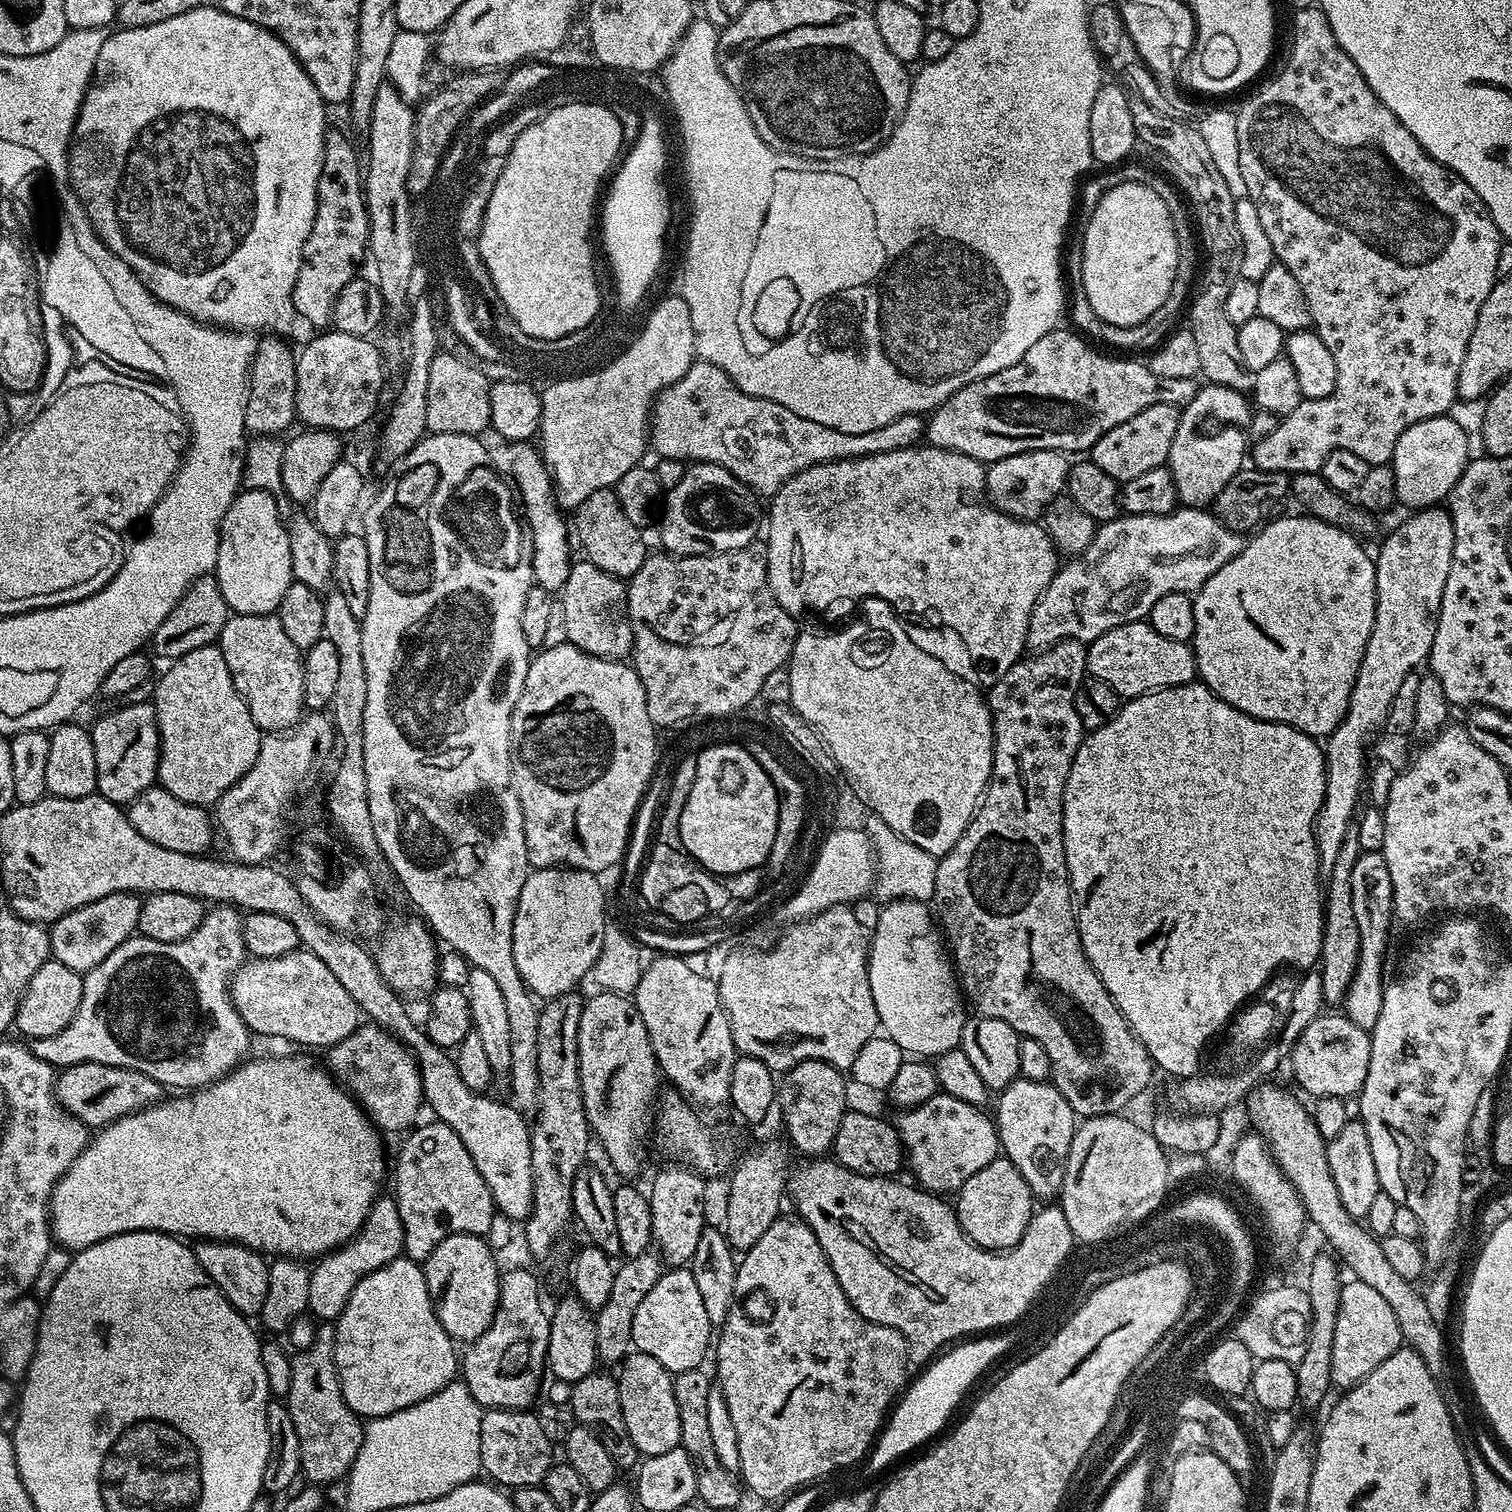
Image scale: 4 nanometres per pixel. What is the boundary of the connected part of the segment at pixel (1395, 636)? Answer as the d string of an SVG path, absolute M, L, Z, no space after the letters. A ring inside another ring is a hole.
M1444 506L1422 508L1408 514L1408 517L1385 538L1380 553L1375 553L1376 613L1370 642L1366 642L1366 654L1362 654L1362 666L1358 666L1358 678L1350 694L1348 712L1323 745L1326 762L1326 794L1316 815L1314 826L1314 842L1318 850L1321 877L1327 878L1330 870L1334 870L1334 862L1338 860L1338 850L1342 850L1346 834L1353 829L1354 815L1358 810L1356 802L1360 794L1362 798L1362 791L1366 786L1366 769L1370 764L1368 743L1376 731L1379 733L1383 729L1386 714L1390 714L1390 702L1394 702L1394 694L1398 694L1402 681L1413 675L1419 664L1423 665L1427 661L1434 646L1434 630L1438 626L1438 614L1442 606L1442 590L1446 586L1446 577L1450 575L1450 562L1453 558L1454 522L1452 513Z

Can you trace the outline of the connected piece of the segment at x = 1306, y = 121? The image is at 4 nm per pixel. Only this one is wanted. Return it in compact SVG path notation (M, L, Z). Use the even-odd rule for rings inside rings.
M1318 6L1298 8L1295 9L1294 15L1296 17L1292 20L1292 53L1289 54L1288 61L1284 64L1284 69L1269 84L1262 85L1236 112L1236 121L1238 122L1238 162L1242 166L1242 178L1246 181L1247 199L1252 200L1258 210L1258 219L1262 222L1266 234L1270 237L1270 246L1274 250L1276 260L1282 266L1286 266L1286 270L1290 270L1290 274L1294 274L1298 286L1302 286L1302 294L1306 294L1306 306L1310 306L1312 328L1320 335L1322 342L1326 342L1326 350L1330 350L1330 354L1334 354L1334 366L1338 370L1338 378L1336 379L1334 390L1326 398L1301 400L1298 406L1294 406L1294 410L1290 410L1288 416L1281 419L1280 425L1271 434L1266 434L1266 438L1255 441L1251 445L1251 467L1263 472L1282 472L1285 474L1293 472L1319 472L1322 462L1326 462L1327 456L1334 450L1350 450L1350 454L1358 454L1358 458L1362 458L1370 466L1389 463L1394 454L1394 446L1398 446L1398 438L1402 438L1402 434L1406 434L1406 430L1410 430L1410 426L1414 426L1414 422L1422 422L1426 418L1442 416L1453 411L1451 409L1452 403L1457 403L1458 400L1456 394L1458 390L1458 370L1462 370L1462 360L1466 358L1466 346L1470 342L1470 334L1474 334L1474 322L1478 322L1478 314L1482 310L1482 302L1486 302L1491 288L1497 282L1498 254L1502 243L1498 226L1494 222L1492 215L1488 212L1488 207L1482 202L1482 198L1478 198L1478 194L1474 194L1474 190L1470 190L1470 186L1460 175L1456 172L1451 172L1447 166L1439 164L1434 158L1427 156L1422 150L1422 146L1414 138L1414 134L1410 134L1410 130L1406 130L1406 126L1402 126L1402 122L1398 122L1398 118L1394 118L1394 114L1390 114L1390 110L1386 110L1386 106L1377 98L1374 90L1368 88L1366 78L1362 78L1362 70L1358 70L1358 66L1354 66L1354 62L1348 57L1346 50L1342 50L1342 46L1338 46L1338 38L1334 38L1334 30L1330 30L1323 10Z

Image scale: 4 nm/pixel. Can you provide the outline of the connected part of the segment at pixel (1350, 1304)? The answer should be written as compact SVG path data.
M1355 1278L1349 1279L1340 1289L1338 1306L1338 1324L1334 1326L1334 1354L1330 1357L1330 1374L1337 1389L1347 1390L1360 1384L1370 1370L1382 1366L1390 1354L1402 1347L1402 1337L1398 1318L1390 1310L1390 1302L1377 1294L1366 1282Z

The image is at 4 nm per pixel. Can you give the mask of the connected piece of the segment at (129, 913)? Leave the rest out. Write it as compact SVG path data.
M119 892L106 894L106 898L98 898L98 902L90 902L62 918L53 920L48 937L52 947L51 959L62 962L62 966L70 966L70 970L81 974L98 966L122 942L126 942L138 929L138 914L142 900L135 892Z

